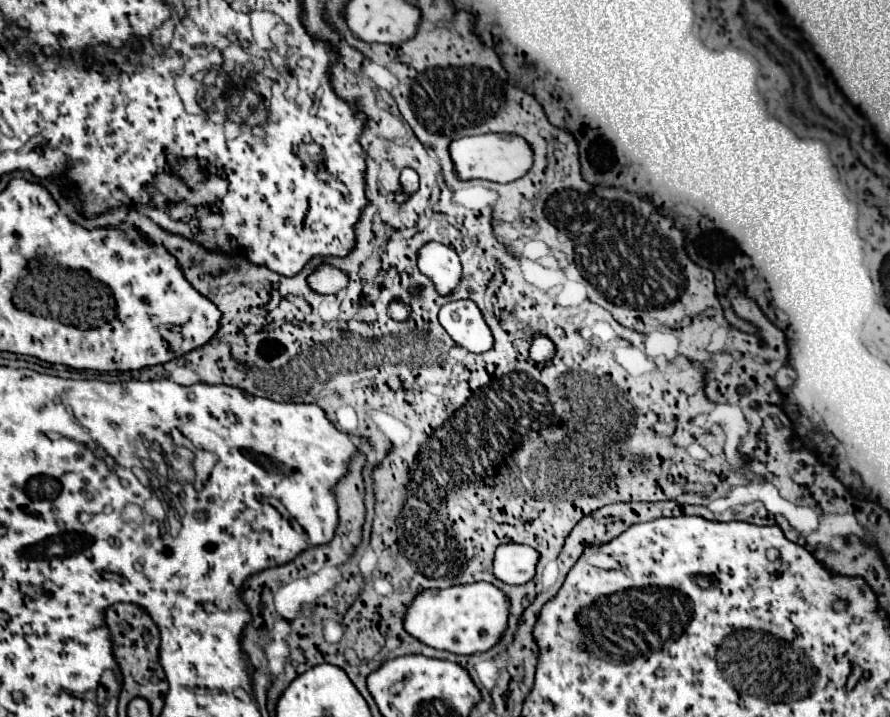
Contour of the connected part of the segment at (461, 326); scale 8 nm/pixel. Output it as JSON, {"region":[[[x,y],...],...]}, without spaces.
{"region":[[[471,300],[447,302],[441,306],[439,322],[449,336],[469,352],[481,354],[493,346],[491,330],[483,320],[481,310]]]}

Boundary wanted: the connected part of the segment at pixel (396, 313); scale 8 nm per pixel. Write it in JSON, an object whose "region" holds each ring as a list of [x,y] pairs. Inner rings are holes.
{"region":[[[393,300],[391,302],[391,316],[393,316],[393,320],[405,320],[409,316],[409,306],[403,304],[401,300]]]}

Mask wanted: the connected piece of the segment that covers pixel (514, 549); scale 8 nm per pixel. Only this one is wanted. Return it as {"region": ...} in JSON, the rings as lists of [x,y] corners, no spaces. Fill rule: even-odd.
{"region":[[[501,544],[493,556],[493,574],[505,584],[525,584],[535,576],[537,552],[525,544]]]}

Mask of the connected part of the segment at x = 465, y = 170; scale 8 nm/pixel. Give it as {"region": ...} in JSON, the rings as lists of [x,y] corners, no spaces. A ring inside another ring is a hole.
{"region":[[[481,134],[465,136],[449,144],[449,154],[453,160],[453,172],[459,180],[489,180],[489,182],[513,182],[521,178],[533,164],[533,152],[525,140],[509,134]]]}

